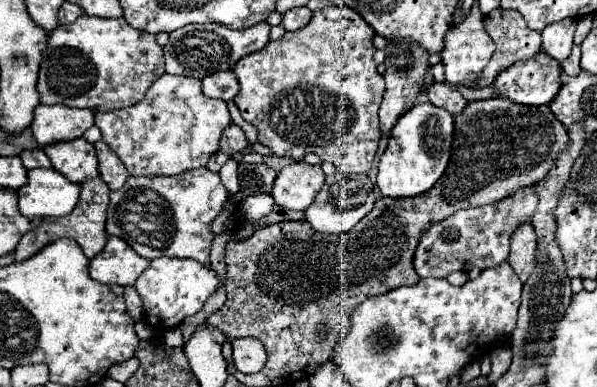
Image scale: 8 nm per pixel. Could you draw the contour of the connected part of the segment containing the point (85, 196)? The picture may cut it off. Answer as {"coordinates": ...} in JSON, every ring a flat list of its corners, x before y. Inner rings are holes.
{"coordinates":[[90,178,90,180,84,180,82,186,80,186,80,202,78,206,72,210,72,214,68,216,60,216,60,218,44,218,34,230,26,232,20,240,20,244,16,246,16,262,22,262,26,258,30,258,32,254,36,254,44,244,50,244,58,238,72,238,80,244,80,248,84,250,84,254,88,258,96,256,104,246,106,246,106,240,108,240,108,234,104,230,104,222,106,222,106,206,108,206,108,186,106,182,102,182,100,178]]}

